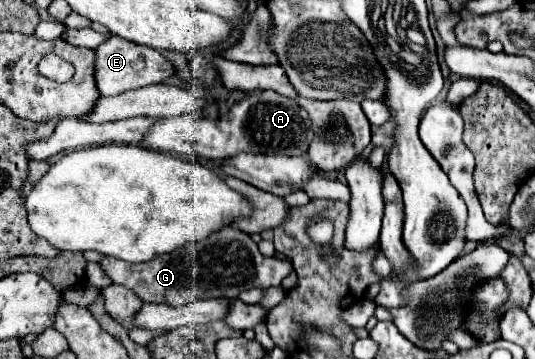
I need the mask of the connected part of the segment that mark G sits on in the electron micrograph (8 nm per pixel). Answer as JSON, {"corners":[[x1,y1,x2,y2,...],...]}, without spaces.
{"corners":[[234,225,214,231,204,241,198,241,194,245,182,245,176,251,158,255,146,263,126,263,122,259,104,255,100,267,112,279,112,283,134,289,134,293,144,303,166,303,174,307,198,299,232,299,238,297,240,291,248,291,254,287,278,287,280,281,292,269,290,261,284,257,262,257,258,245,250,239,250,235,236,229]]}

